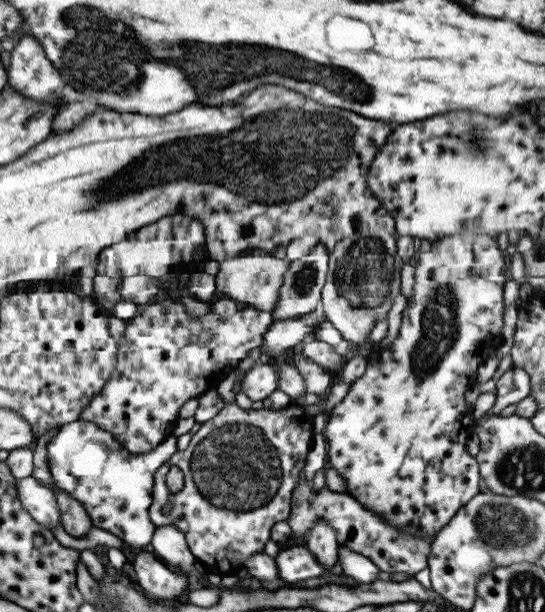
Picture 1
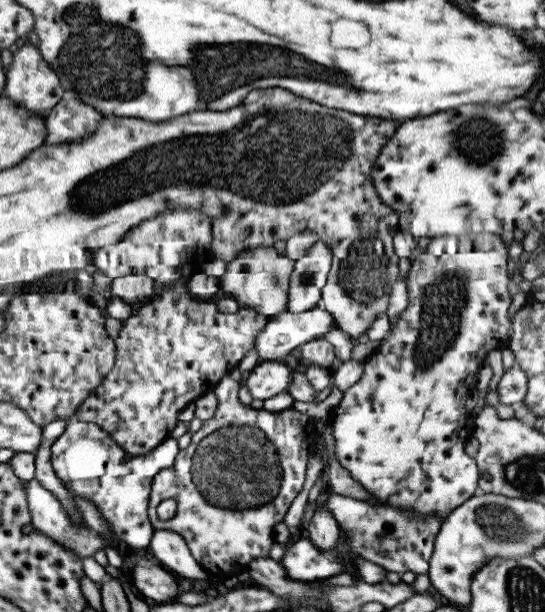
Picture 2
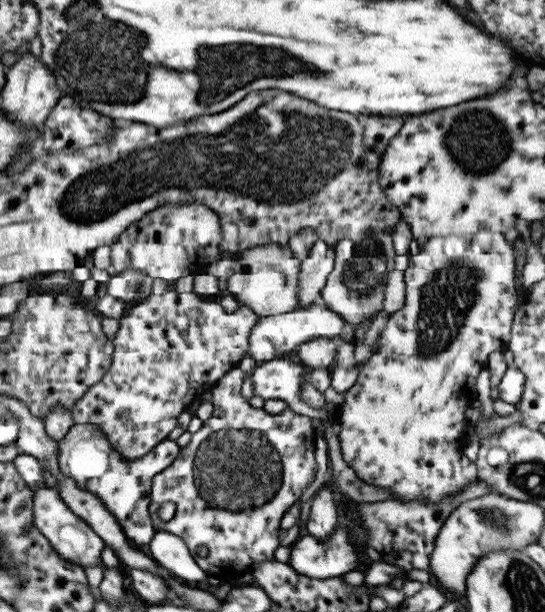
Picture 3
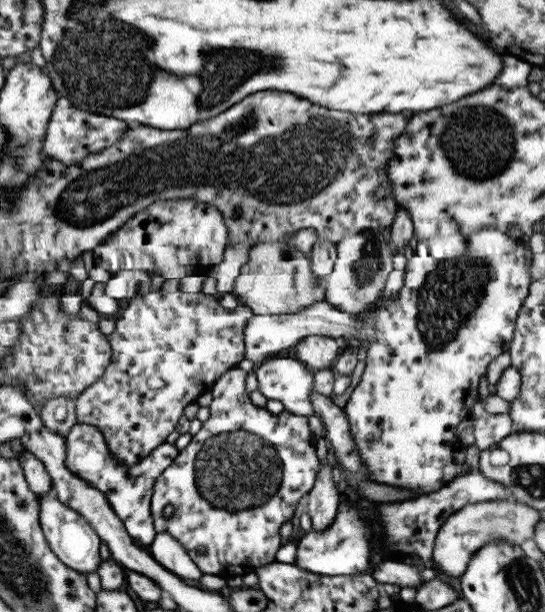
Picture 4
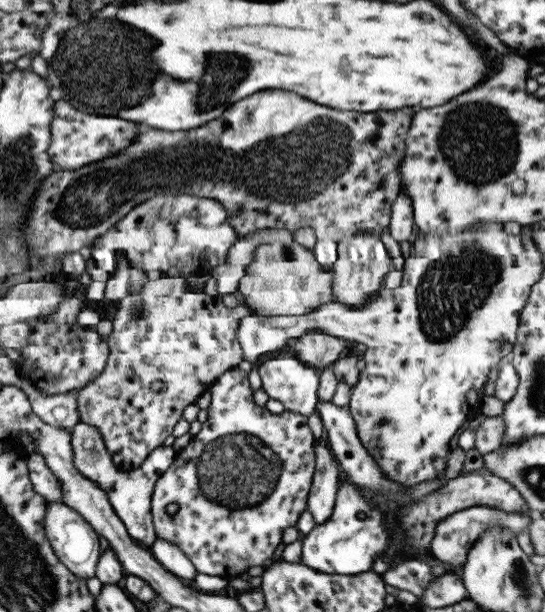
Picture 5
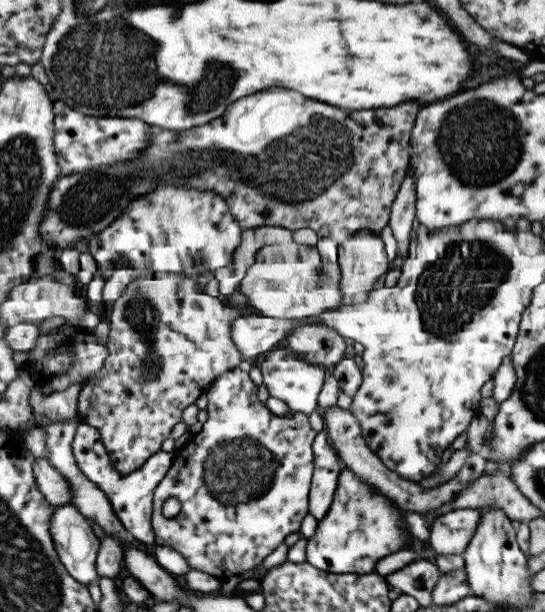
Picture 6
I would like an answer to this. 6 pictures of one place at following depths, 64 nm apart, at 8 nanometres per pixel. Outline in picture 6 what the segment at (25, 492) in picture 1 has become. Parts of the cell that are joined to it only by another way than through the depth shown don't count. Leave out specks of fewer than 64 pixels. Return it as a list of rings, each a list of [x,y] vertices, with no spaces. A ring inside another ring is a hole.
[[[71,504],[56,506],[49,517],[49,534],[59,562],[75,582],[79,582],[83,586],[87,586],[89,582],[96,582],[95,560],[98,536],[94,533],[88,519]]]

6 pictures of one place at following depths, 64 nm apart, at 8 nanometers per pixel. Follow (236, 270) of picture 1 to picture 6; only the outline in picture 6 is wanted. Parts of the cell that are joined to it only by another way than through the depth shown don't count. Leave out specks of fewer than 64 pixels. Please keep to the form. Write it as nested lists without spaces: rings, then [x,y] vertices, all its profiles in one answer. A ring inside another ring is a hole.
[[[292,241],[279,245],[265,245],[257,249],[254,261],[246,268],[237,292],[248,298],[248,304],[261,316],[282,319],[314,317],[344,304],[338,291],[340,277],[336,262],[321,260],[315,246]]]

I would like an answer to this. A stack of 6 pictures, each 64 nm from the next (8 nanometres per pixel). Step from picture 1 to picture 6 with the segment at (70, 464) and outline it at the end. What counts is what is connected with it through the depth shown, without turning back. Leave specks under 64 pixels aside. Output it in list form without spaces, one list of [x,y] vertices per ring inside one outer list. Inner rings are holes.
[[[78,424],[70,447],[78,469],[87,480],[96,484],[96,487],[105,493],[114,515],[119,519],[123,528],[136,541],[148,545],[153,544],[154,536],[150,523],[152,494],[157,483],[170,467],[172,453],[161,449],[156,450],[136,471],[124,475],[113,468],[108,452],[102,445],[97,428],[93,428],[88,424]]]

